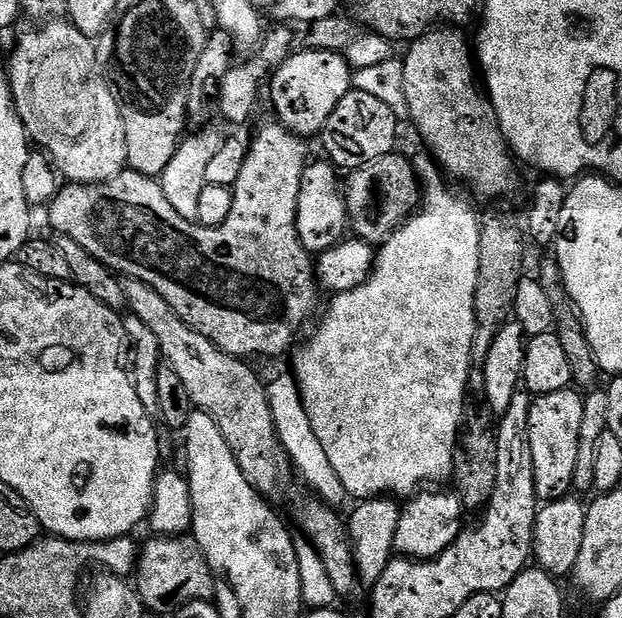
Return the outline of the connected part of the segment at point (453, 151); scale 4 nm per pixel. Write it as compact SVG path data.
M435 27L417 41L409 42L407 49L410 50L401 58L409 120L414 121L423 143L430 148L427 149L429 156L437 161L447 178L467 181L482 197L506 197L514 189L516 158L506 144L490 98L480 88L471 38L469 41L462 33L458 27Z

